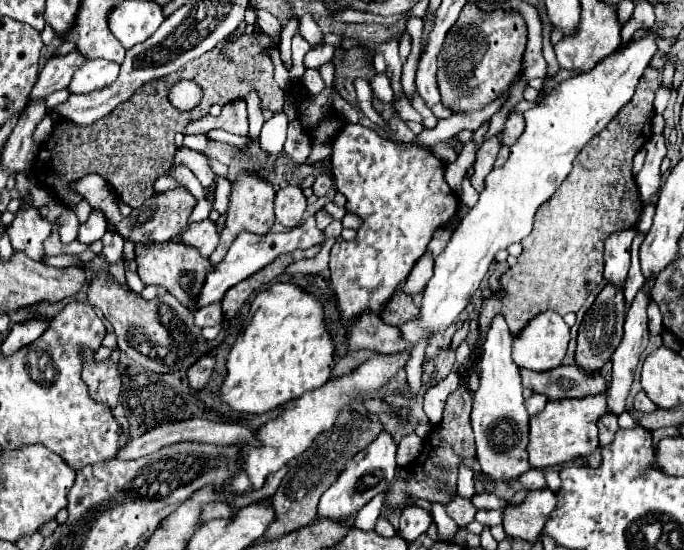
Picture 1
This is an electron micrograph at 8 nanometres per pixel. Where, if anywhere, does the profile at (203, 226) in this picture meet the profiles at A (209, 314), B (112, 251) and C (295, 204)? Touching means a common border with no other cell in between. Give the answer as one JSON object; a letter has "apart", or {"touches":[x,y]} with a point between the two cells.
{"A":"apart","B":"apart","C":"apart"}

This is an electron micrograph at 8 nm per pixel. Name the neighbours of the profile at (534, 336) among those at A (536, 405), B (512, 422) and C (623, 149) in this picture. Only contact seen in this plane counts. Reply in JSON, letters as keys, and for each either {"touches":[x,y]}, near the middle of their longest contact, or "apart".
{"A":"apart","B":{"touches":[511,354]},"C":{"touches":[535,316]}}

